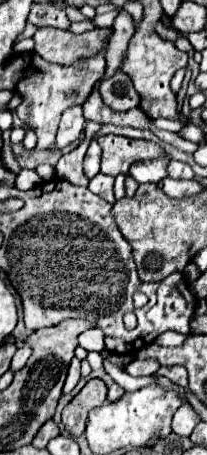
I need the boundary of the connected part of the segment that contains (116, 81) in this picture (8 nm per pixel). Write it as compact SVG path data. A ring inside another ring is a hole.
M118 72L110 80L106 80L100 86L100 94L102 94L104 104L116 112L126 112L126 110L138 106L138 100L140 100L130 76L126 76L124 72Z

